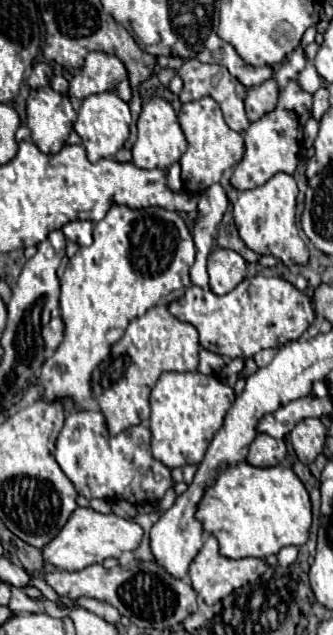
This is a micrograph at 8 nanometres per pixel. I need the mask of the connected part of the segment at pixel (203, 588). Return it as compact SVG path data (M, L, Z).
M205 536L205 542L203 542L203 548L201 552L197 554L197 558L191 562L189 566L189 574L191 574L191 582L193 582L193 588L199 596L203 596L205 604L215 604L219 602L221 598L225 598L227 594L231 594L233 590L241 588L243 584L251 582L251 580L257 580L263 572L267 570L267 564L265 560L261 558L241 558L241 560L231 560L227 556L221 556L219 554L219 542L215 540L215 536Z

